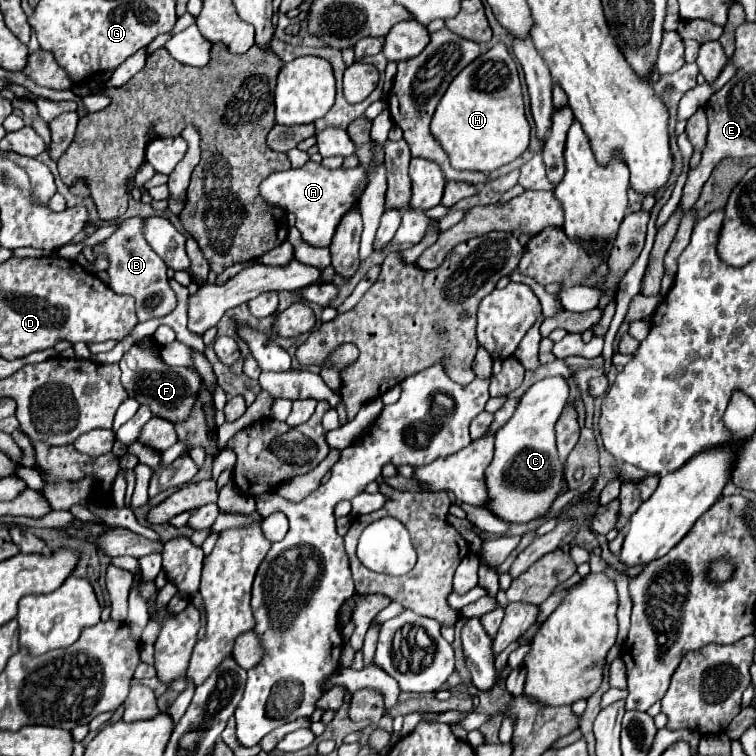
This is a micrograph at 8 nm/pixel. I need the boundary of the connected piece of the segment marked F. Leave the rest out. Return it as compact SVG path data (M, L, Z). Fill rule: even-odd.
M147 336L141 342L133 344L131 350L123 354L119 366L121 366L121 384L123 384L123 388L139 404L149 406L153 416L169 420L173 424L181 424L191 416L193 406L195 406L197 396L199 396L199 390L203 386L201 376L193 368L185 368L185 366L177 368L177 366L165 364L163 358L161 358L161 350L159 350L153 336Z

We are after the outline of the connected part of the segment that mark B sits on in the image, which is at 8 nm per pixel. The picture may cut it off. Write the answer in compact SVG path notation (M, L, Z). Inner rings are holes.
M127 218L117 222L117 230L109 238L97 242L91 248L95 256L105 254L109 260L107 268L109 286L119 294L129 294L135 298L139 322L151 318L163 318L175 310L177 298L171 286L167 284L167 266L161 260L161 256L157 256L153 248L147 244L147 240L141 236L141 218Z

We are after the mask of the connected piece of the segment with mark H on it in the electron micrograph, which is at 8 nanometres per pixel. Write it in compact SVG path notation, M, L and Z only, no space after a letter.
M495 44L491 50L475 58L469 66L465 66L449 84L447 92L443 94L433 122L431 122L431 134L441 144L441 148L447 152L449 162L455 170L467 170L467 168L481 168L473 172L493 172L501 168L503 164L513 162L517 156L521 156L529 146L529 134L531 126L525 118L525 104L521 94L521 82L517 74L517 64L513 56L509 54L505 44Z

